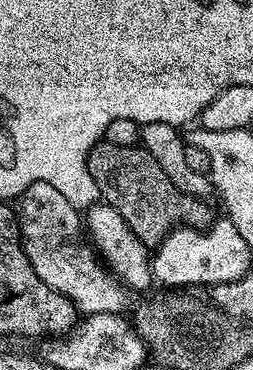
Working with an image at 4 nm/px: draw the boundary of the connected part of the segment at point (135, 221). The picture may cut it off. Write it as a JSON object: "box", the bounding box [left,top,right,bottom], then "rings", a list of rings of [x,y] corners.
{"box":[86,140,216,248],"rings":[[[100,140],[90,150],[86,161],[90,178],[96,180],[96,188],[105,205],[116,208],[128,224],[130,231],[147,246],[157,248],[171,230],[179,226],[191,226],[204,230],[215,221],[216,214],[210,211],[210,202],[188,196],[168,180],[164,168],[156,164],[151,154],[141,145],[125,146]]]}

